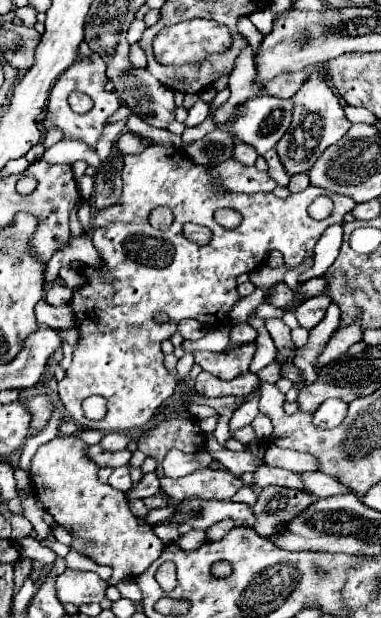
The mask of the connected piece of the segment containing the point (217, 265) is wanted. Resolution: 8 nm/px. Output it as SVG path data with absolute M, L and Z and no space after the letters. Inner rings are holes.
M152 144L140 154L130 154L124 158L124 170L122 170L122 196L120 202L106 206L94 214L92 220L92 240L94 246L102 258L102 268L82 268L82 276L86 282L74 290L72 294L72 310L76 314L76 326L78 326L78 344L74 346L74 356L72 364L68 366L66 378L58 382L58 394L68 410L68 414L80 422L86 428L100 430L100 432L122 432L122 430L132 430L144 426L156 412L158 406L166 398L170 398L178 386L178 380L170 376L170 372L164 366L164 354L160 350L164 340L170 340L172 334L178 332L178 322L184 318L198 320L206 324L208 328L212 326L224 326L230 324L226 314L230 314L234 302L238 302L238 276L252 272L260 268L266 260L266 254L270 250L280 250L284 254L286 268L292 270L302 264L304 258L314 256L314 246L322 232L334 224L342 222L344 214L348 214L356 202L352 198L334 194L332 190L318 188L318 186L308 186L304 192L290 194L286 200L276 198L272 192L262 192L262 194L232 194L232 192L216 192L210 186L210 176L208 172L190 162L182 148L168 148L168 146L158 146ZM318 196L330 196L334 202L332 216L326 220L312 220L306 212L310 202ZM156 206L168 206L174 212L174 222L168 230L154 230L148 224L148 214ZM218 208L234 208L238 210L244 218L242 224L234 230L226 230L214 222L214 212ZM186 222L202 224L208 226L214 232L214 240L210 240L208 246L198 246L190 240L184 238L182 226ZM166 312L172 322L170 324L158 324L152 320L154 314ZM100 394L106 398L106 416L100 422L88 420L82 412L82 400Z

